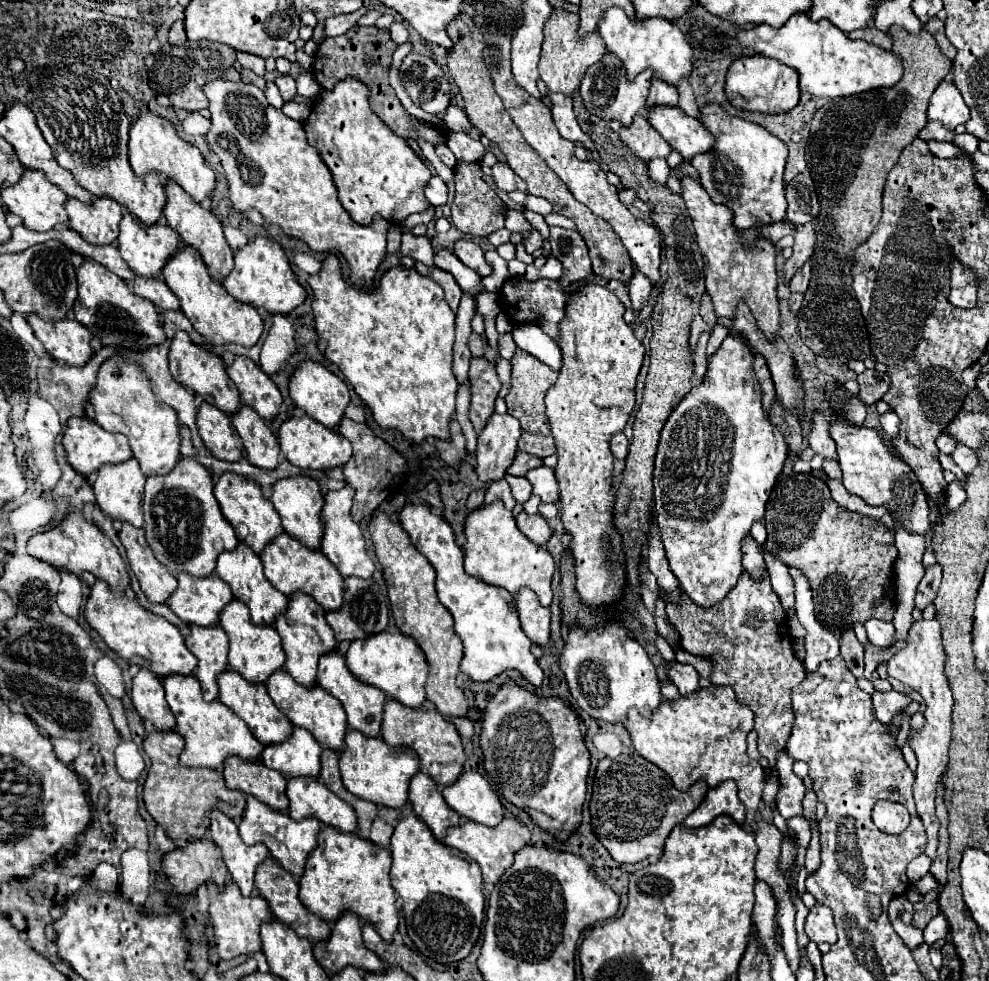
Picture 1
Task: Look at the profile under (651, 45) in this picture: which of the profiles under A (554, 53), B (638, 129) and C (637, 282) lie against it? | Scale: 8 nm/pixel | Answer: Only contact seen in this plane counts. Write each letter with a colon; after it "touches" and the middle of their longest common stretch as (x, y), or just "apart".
A: touches (603, 39)
B: apart
C: apart

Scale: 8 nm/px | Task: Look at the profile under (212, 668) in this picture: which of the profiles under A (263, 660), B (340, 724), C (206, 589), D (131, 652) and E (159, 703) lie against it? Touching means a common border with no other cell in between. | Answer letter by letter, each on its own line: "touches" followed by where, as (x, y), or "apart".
A: touches (228, 644)
B: apart
C: touches (203, 626)
D: touches (191, 653)
E: apart

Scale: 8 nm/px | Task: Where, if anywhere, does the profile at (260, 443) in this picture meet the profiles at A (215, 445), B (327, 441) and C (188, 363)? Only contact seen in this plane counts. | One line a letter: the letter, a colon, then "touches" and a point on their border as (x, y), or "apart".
A: touches (237, 435)
B: touches (279, 446)
C: touches (238, 411)

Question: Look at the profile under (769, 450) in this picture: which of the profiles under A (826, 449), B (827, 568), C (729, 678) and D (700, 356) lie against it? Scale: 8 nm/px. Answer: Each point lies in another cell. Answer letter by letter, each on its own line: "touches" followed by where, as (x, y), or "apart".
A: apart
B: touches (769, 495)
C: touches (714, 603)
D: touches (704, 375)

